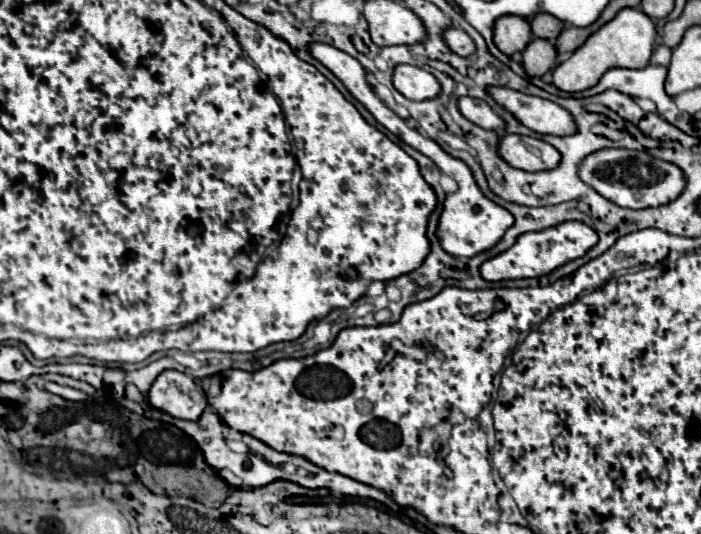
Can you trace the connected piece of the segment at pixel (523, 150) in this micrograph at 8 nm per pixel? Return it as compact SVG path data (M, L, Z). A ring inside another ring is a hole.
M517 134L501 136L499 154L513 168L521 168L527 172L553 170L561 162L561 152L557 148L553 148L551 144L547 144L539 138L517 136Z

